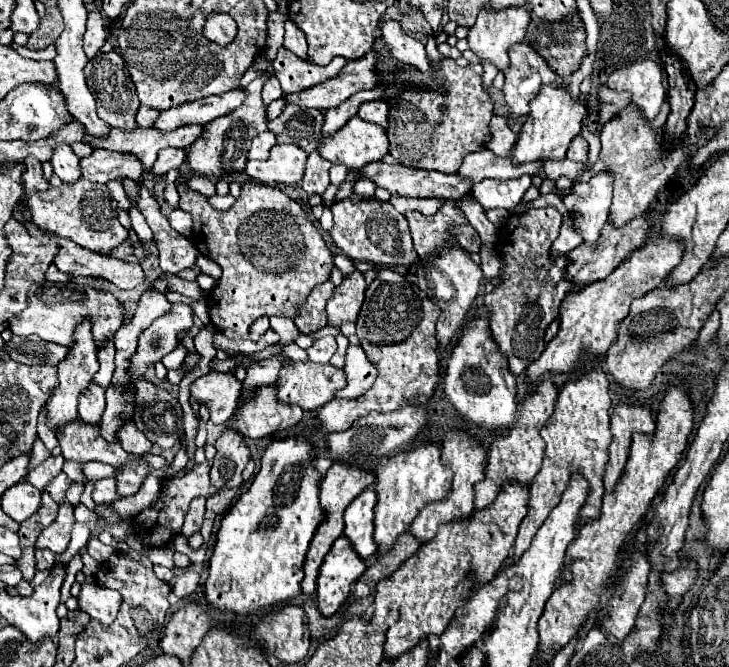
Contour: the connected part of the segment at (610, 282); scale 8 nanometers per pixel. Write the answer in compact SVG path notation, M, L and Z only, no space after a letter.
M662 240L662 242L648 242L644 248L636 250L626 264L618 266L608 278L590 282L584 288L572 292L560 308L560 330L558 334L546 344L546 350L538 360L534 360L526 374L530 380L538 380L546 372L574 372L576 362L584 358L588 352L602 356L608 352L610 344L618 336L618 322L622 322L628 312L632 300L644 296L646 292L658 288L674 266L682 260L684 244Z

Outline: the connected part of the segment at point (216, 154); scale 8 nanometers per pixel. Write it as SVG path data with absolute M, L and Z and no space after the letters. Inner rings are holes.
M264 78L252 80L244 88L246 98L244 98L244 102L242 102L240 108L236 108L230 114L220 116L218 120L212 120L212 122L208 122L204 126L202 136L190 146L190 152L188 152L188 166L198 176L206 176L210 180L218 180L220 176L224 176L224 172L244 170L246 154L248 154L248 148L252 144L252 138L258 136L260 132L264 132L266 130L266 124L268 124L266 106L262 102L262 86L264 86ZM226 132L228 132L228 140L226 140Z

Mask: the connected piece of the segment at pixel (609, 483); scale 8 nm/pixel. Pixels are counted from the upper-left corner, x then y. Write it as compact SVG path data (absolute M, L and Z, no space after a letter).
M618 404L610 416L610 432L612 442L608 448L608 462L606 462L606 474L604 474L604 490L610 492L614 484L618 482L618 476L622 476L622 468L628 460L630 450L630 436L634 430L640 432L652 432L654 418L648 408L642 406L630 406L630 404Z

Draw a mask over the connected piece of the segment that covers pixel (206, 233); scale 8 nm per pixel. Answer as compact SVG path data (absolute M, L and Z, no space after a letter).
M176 178L176 188L180 196L180 208L192 216L192 234L196 248L222 268L218 286L210 292L206 304L210 312L210 322L228 338L246 340L250 326L260 316L294 318L296 308L302 306L302 300L306 300L306 294L314 286L330 278L334 266L332 252L324 244L318 228L308 220L302 206L290 200L282 190L258 182L244 184L240 198L234 202L230 210L214 210L206 196L190 190L188 178Z

